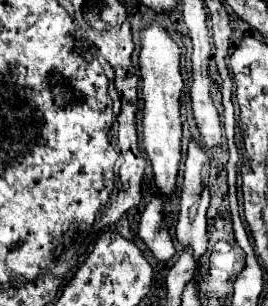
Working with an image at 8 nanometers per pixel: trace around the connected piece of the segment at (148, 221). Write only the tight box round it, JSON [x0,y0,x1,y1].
[139,196,175,262]

